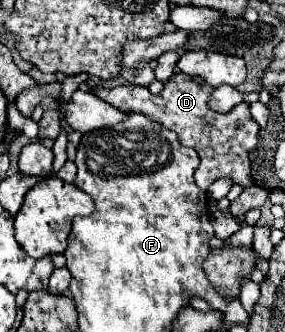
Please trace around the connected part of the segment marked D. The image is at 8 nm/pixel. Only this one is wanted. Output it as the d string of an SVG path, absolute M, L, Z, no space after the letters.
M181 72L173 74L167 80L163 92L159 92L159 94L151 94L147 88L131 86L131 84L115 86L115 88L97 86L93 90L93 94L97 98L109 102L111 106L115 106L119 110L125 110L125 112L145 114L149 120L177 132L179 142L183 146L195 148L199 158L201 158L199 170L195 172L195 182L201 190L207 190L219 178L229 178L233 184L239 184L241 188L251 188L253 178L251 178L251 158L249 158L249 154L259 144L259 130L261 128L253 120L247 102L237 104L227 114L213 112L207 106L211 92L213 92L213 88L209 84L193 82L193 78L189 78Z

